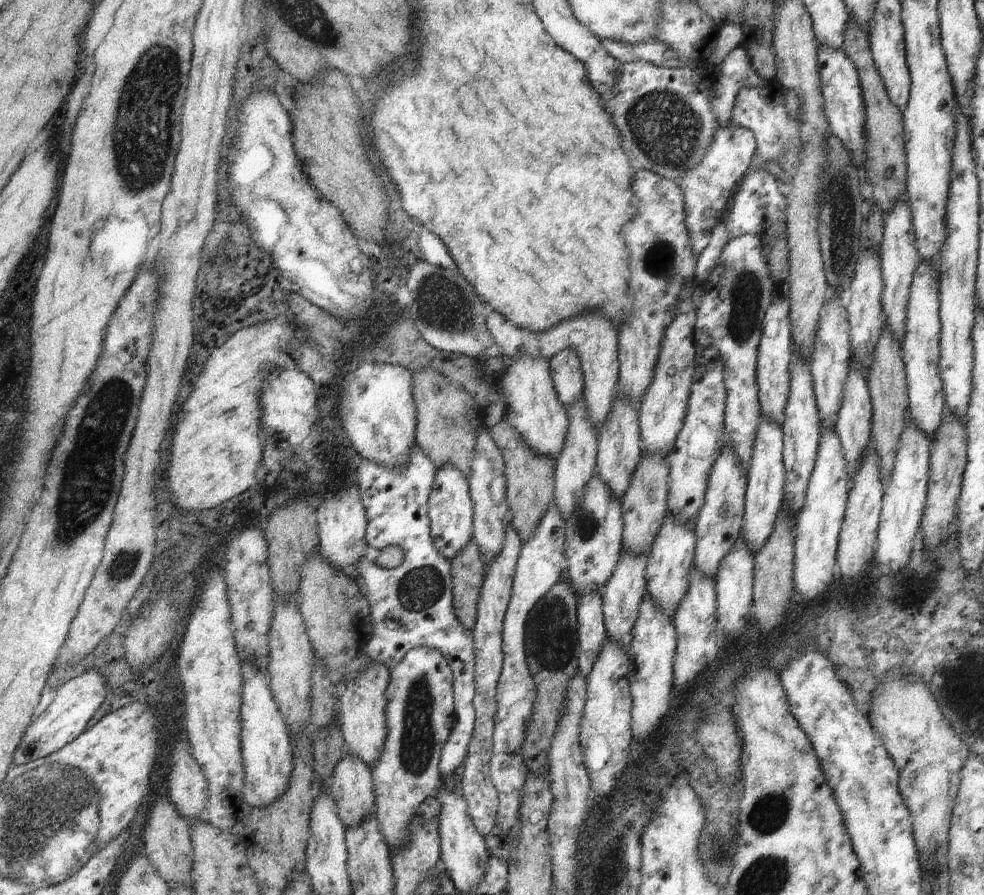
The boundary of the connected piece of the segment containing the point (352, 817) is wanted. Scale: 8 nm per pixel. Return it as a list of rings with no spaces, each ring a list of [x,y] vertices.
[[[347,752],[336,767],[329,790],[346,828],[359,826],[371,814],[376,814],[372,768],[351,752]]]

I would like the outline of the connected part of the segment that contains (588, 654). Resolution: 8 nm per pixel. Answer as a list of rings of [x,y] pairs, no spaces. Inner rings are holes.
[[[593,588],[593,592],[579,596],[579,640],[582,652],[579,659],[580,672],[588,680],[588,676],[593,672],[594,664],[598,662],[598,658],[602,654],[603,646],[609,640],[606,617],[604,616],[603,596],[597,588]]]

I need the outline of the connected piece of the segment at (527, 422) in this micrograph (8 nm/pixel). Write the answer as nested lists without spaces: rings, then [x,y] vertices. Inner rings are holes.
[[[513,356],[507,359],[507,370],[498,382],[498,387],[507,398],[506,420],[527,440],[533,452],[558,460],[559,454],[566,448],[570,418],[566,406],[559,400],[553,376],[551,376],[551,358],[545,356]]]

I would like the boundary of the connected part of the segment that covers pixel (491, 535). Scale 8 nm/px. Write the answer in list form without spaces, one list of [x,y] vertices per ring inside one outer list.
[[[481,426],[477,446],[475,446],[475,459],[471,466],[469,476],[470,492],[474,500],[474,541],[482,550],[487,566],[493,562],[495,556],[499,556],[506,542],[507,526],[511,522],[511,510],[508,504],[506,478],[506,462],[501,448],[495,442],[495,438],[487,432],[488,427]]]

